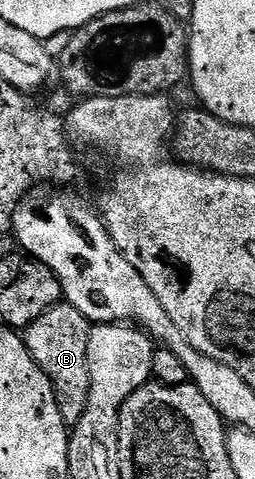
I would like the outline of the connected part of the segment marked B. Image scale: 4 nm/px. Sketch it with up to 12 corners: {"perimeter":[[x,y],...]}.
{"perimeter":[[65,300],[22,335],[68,427],[89,404],[92,322]]}

